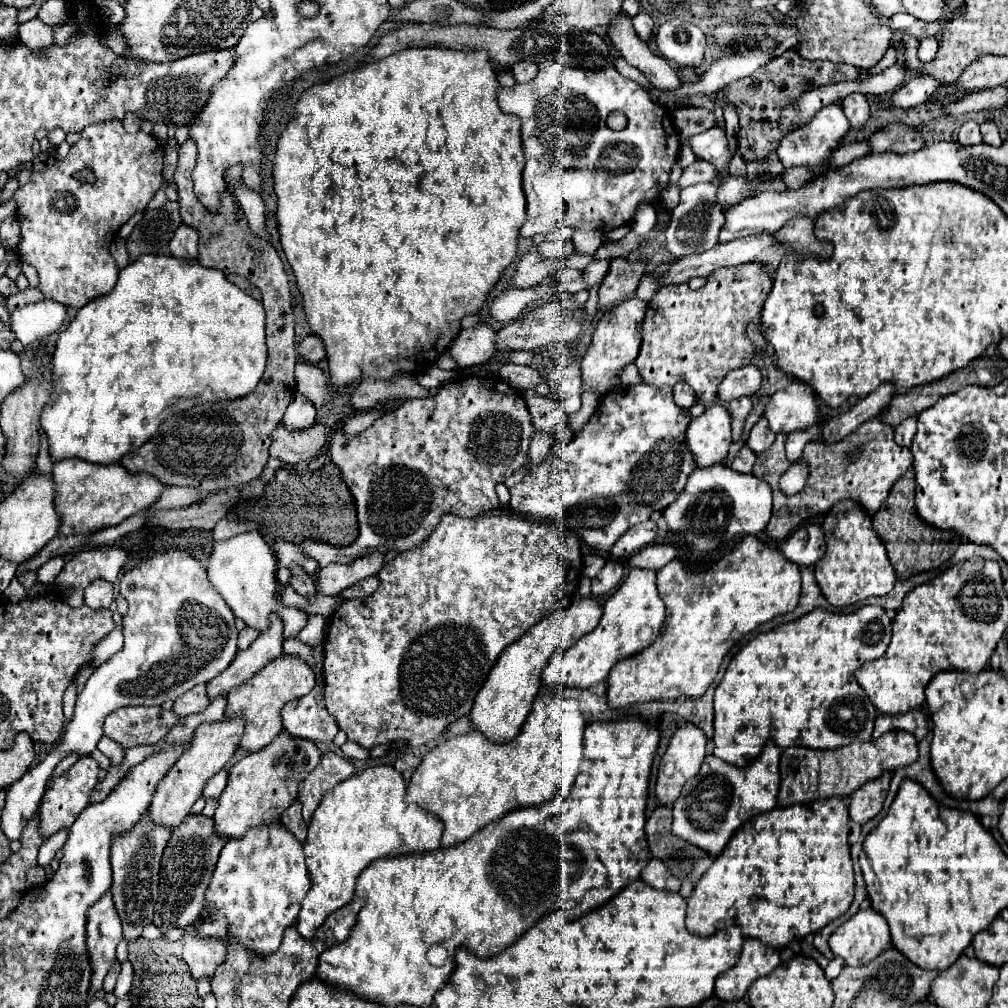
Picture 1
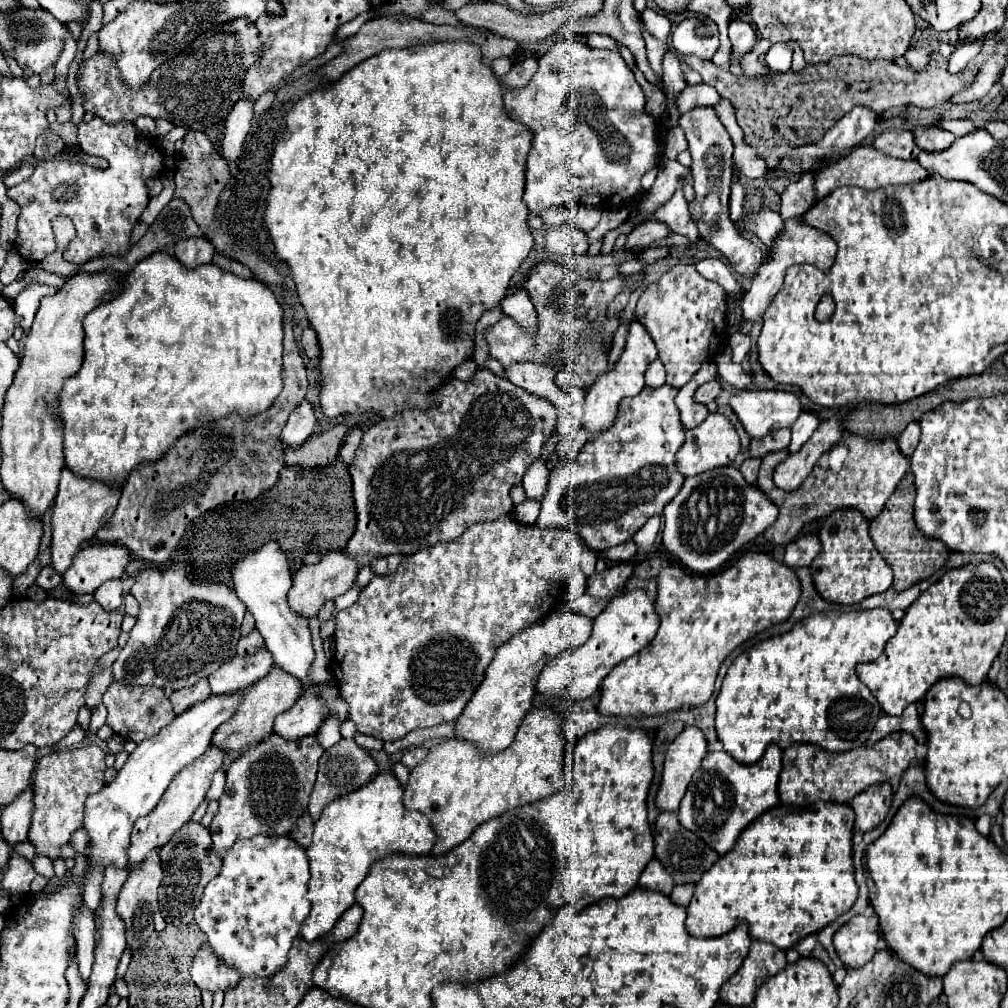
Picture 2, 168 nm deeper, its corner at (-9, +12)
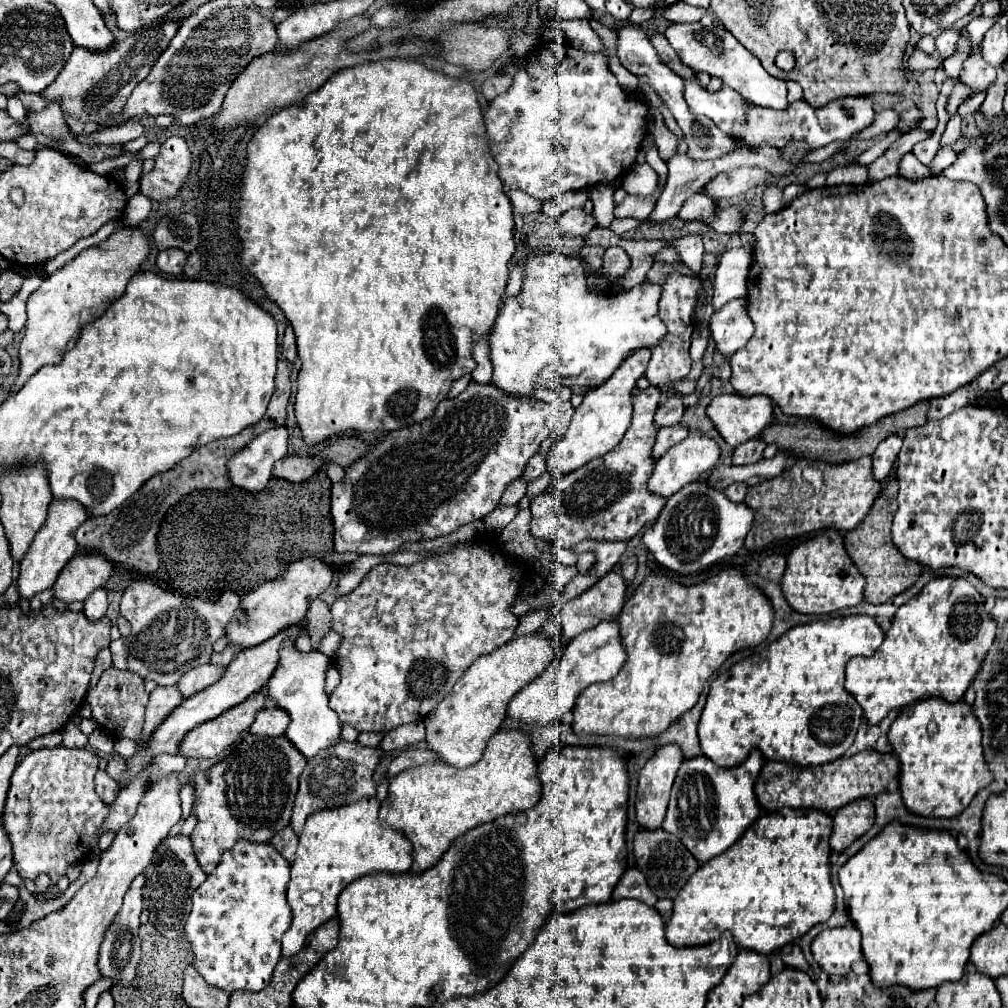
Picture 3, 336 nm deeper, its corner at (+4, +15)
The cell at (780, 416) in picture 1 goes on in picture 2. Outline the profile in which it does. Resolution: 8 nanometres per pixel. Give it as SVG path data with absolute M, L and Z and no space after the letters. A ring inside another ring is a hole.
M742 390L734 394L728 404L742 422L746 434L756 440L772 430L790 428L802 414L798 396L784 390Z

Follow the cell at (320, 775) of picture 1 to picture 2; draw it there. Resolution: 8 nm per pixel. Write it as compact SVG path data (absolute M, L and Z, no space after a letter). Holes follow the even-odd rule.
M340 740L336 746L328 748L322 758L320 758L320 768L318 768L318 780L314 784L314 790L310 794L310 802L308 802L308 812L312 816L312 820L316 822L322 814L322 808L326 804L330 804L332 800L354 792L358 788L362 788L364 784L368 784L374 776L378 774L378 766L374 762L374 758L360 748L354 740Z

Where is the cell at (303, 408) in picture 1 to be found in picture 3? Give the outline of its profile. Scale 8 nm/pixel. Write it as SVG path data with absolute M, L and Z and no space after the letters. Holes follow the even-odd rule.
M285 425L271 427L257 435L241 453L229 461L229 477L233 485L247 491L265 489L277 459L287 455L289 429Z

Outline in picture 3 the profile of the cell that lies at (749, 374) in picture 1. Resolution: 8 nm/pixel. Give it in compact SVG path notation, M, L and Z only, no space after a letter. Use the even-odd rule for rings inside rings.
M673 393L667 401L663 401L655 413L655 421L659 427L663 425L673 425L675 421L679 421L685 413L685 405L681 403L681 395Z

